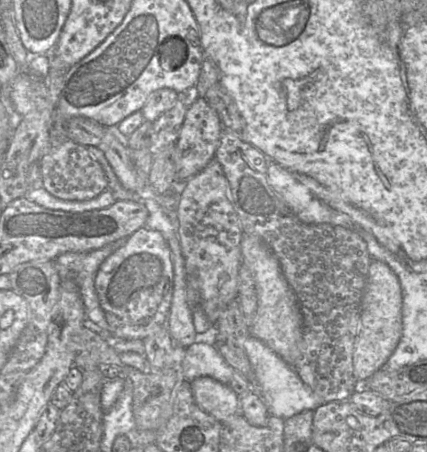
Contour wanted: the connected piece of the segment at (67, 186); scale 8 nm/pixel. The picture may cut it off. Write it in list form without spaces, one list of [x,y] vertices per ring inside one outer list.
[[[63,140],[52,145],[39,163],[41,185],[62,200],[90,200],[108,188],[108,180],[100,163],[92,157],[88,147],[75,141]]]

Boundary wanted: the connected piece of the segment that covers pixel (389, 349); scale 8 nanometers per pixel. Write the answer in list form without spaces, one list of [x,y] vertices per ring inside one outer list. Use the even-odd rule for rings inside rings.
[[[372,260],[361,299],[360,326],[354,343],[353,372],[357,382],[365,382],[380,370],[397,347],[402,333],[402,294],[397,276],[384,262]]]

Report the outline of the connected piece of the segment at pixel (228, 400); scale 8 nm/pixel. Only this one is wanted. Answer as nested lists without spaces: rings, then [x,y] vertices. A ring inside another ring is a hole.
[[[202,376],[190,382],[196,404],[219,422],[240,411],[240,397],[227,384]]]

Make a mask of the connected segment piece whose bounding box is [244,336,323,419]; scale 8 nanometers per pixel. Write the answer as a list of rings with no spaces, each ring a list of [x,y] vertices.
[[[250,336],[244,343],[244,351],[261,387],[261,399],[269,415],[287,419],[304,410],[314,411],[323,404],[322,399],[301,380],[296,370],[261,340]]]

